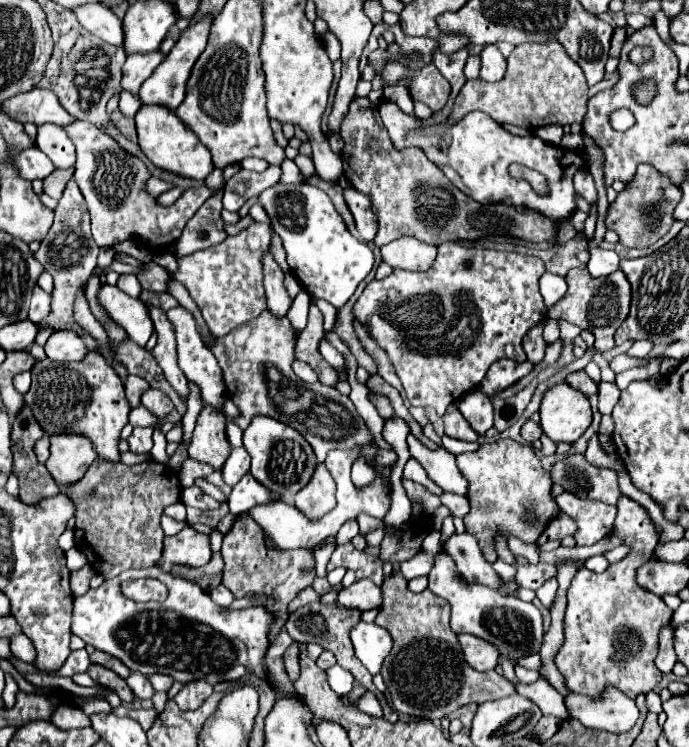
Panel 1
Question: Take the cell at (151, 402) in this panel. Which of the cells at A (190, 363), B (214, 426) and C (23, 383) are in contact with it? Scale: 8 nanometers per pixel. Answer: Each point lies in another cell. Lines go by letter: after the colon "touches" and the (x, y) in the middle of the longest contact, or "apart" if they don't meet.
A: apart
B: apart
C: apart

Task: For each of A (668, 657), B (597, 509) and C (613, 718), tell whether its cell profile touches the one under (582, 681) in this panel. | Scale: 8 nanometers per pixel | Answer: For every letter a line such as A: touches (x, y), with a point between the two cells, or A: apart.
A: touches (658, 651)
B: touches (614, 519)
C: touches (587, 695)

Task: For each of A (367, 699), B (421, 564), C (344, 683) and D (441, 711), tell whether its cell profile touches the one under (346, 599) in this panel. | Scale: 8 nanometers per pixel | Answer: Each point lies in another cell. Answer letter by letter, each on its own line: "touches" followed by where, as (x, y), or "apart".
A: apart
B: apart
C: apart
D: touches (382, 596)

